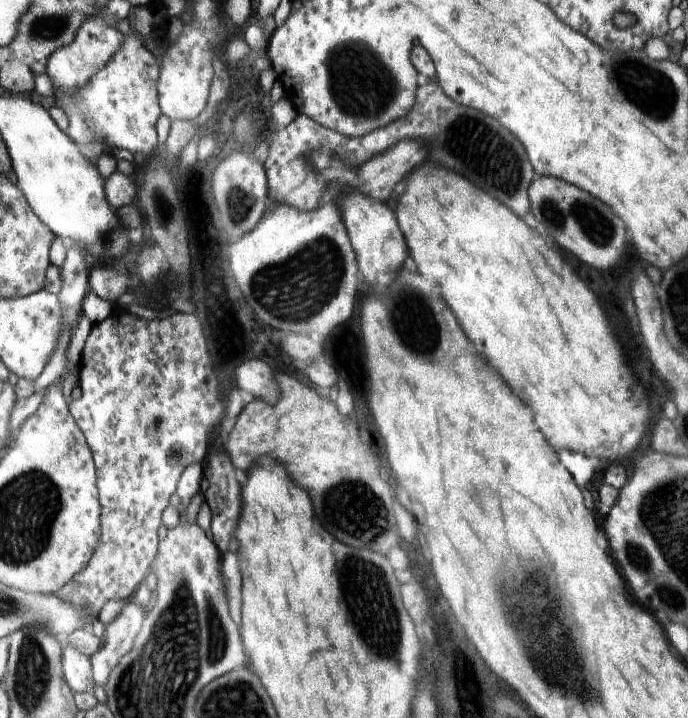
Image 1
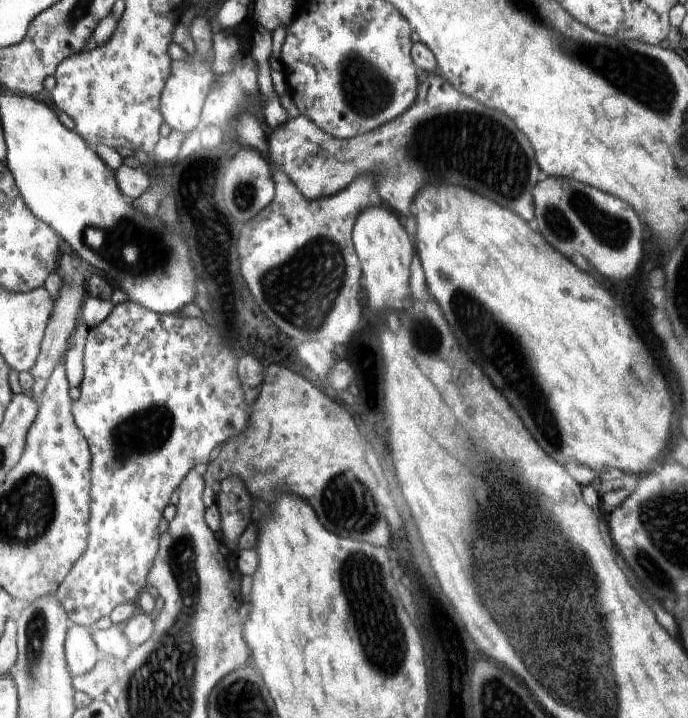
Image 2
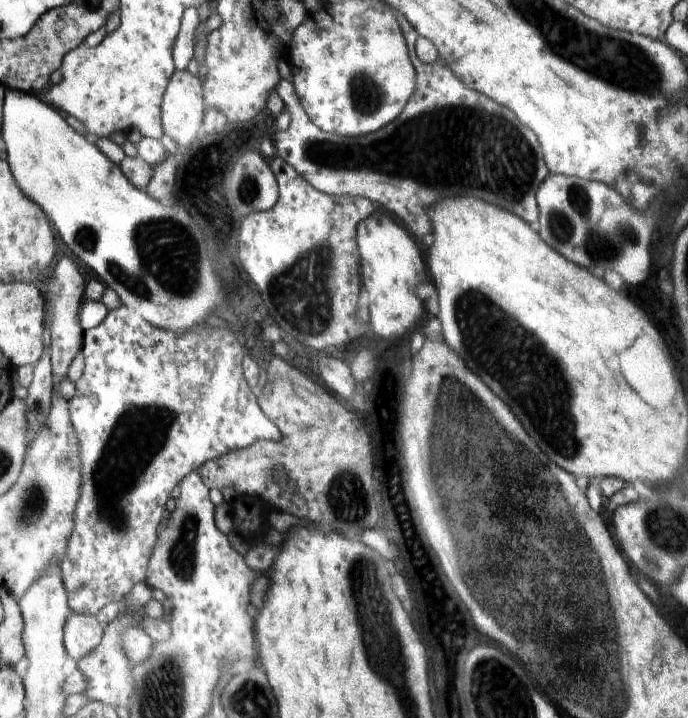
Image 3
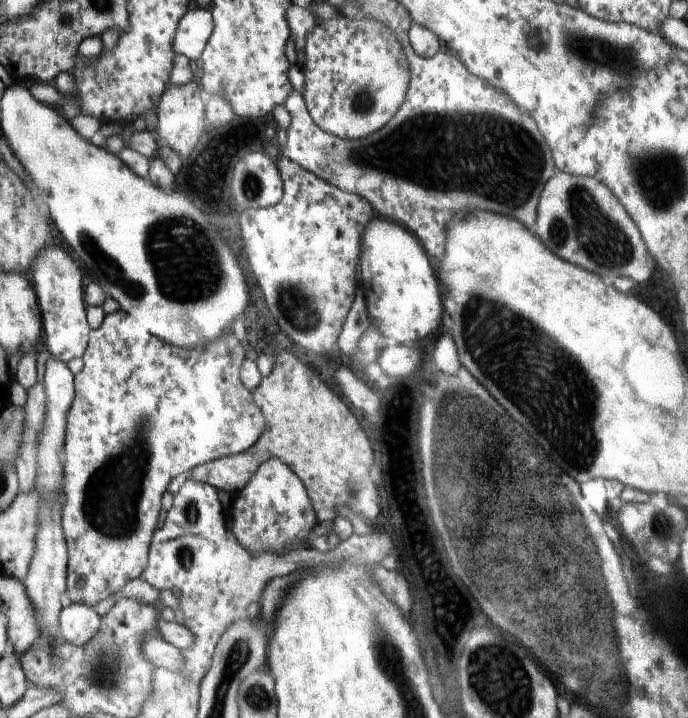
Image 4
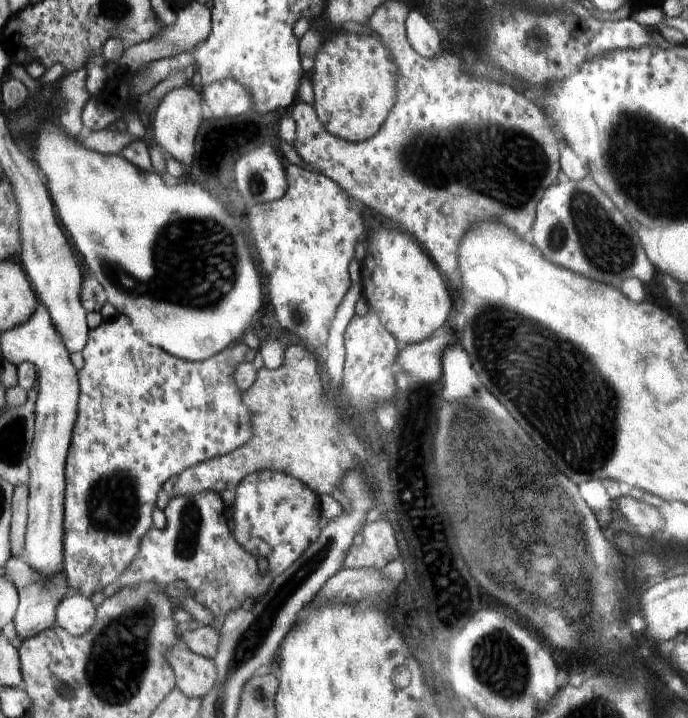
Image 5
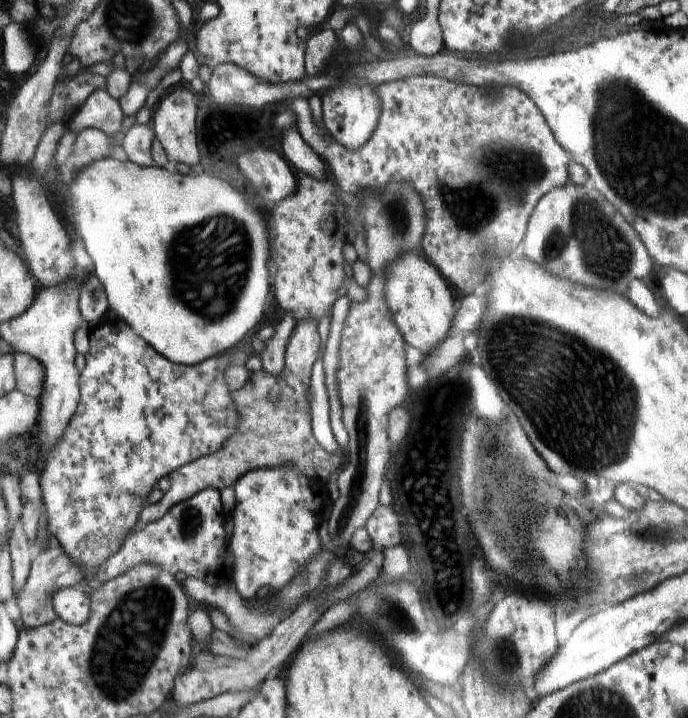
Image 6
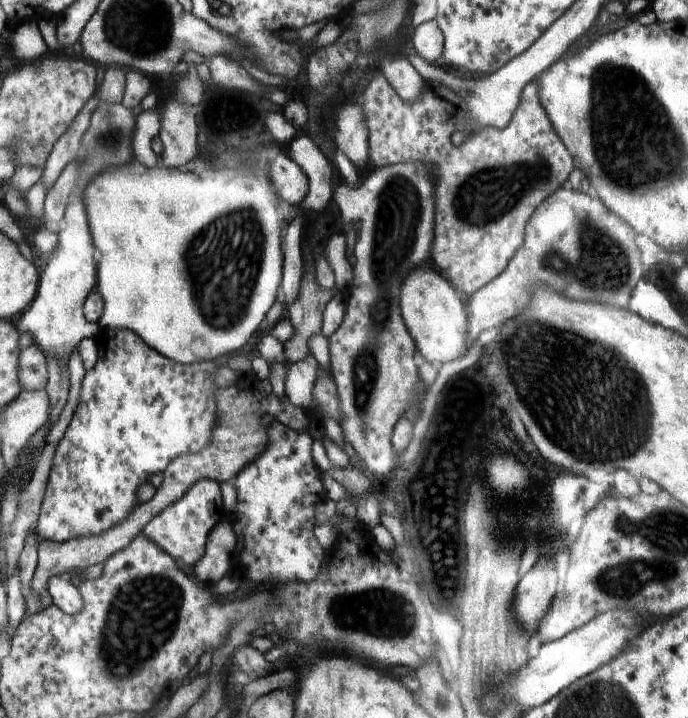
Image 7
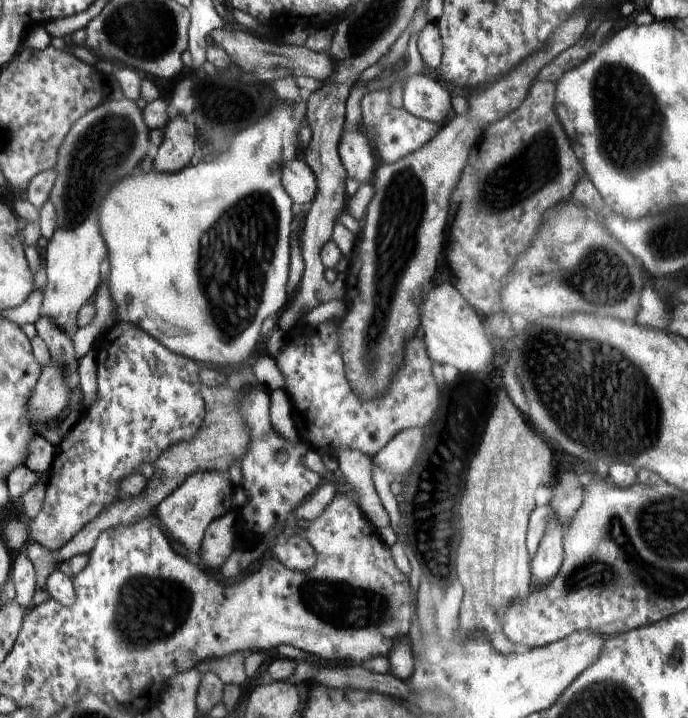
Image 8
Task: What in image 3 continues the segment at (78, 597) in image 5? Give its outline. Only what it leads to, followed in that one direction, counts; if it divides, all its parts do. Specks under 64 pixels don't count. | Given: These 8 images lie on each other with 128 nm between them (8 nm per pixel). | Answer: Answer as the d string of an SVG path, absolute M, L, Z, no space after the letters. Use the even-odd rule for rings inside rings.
M73 612L65 632L68 653L76 662L102 645L106 630L96 615Z

